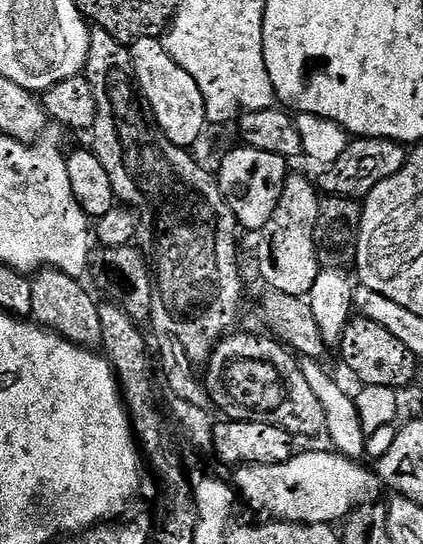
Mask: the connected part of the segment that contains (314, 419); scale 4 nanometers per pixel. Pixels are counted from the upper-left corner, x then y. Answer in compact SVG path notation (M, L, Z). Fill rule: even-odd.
M233 331L217 342L208 359L203 378L211 407L225 412L228 420L273 424L296 438L321 431L324 428L322 402L310 390L310 382L306 382L306 374L302 374L297 359L271 335L256 337L240 331Z

